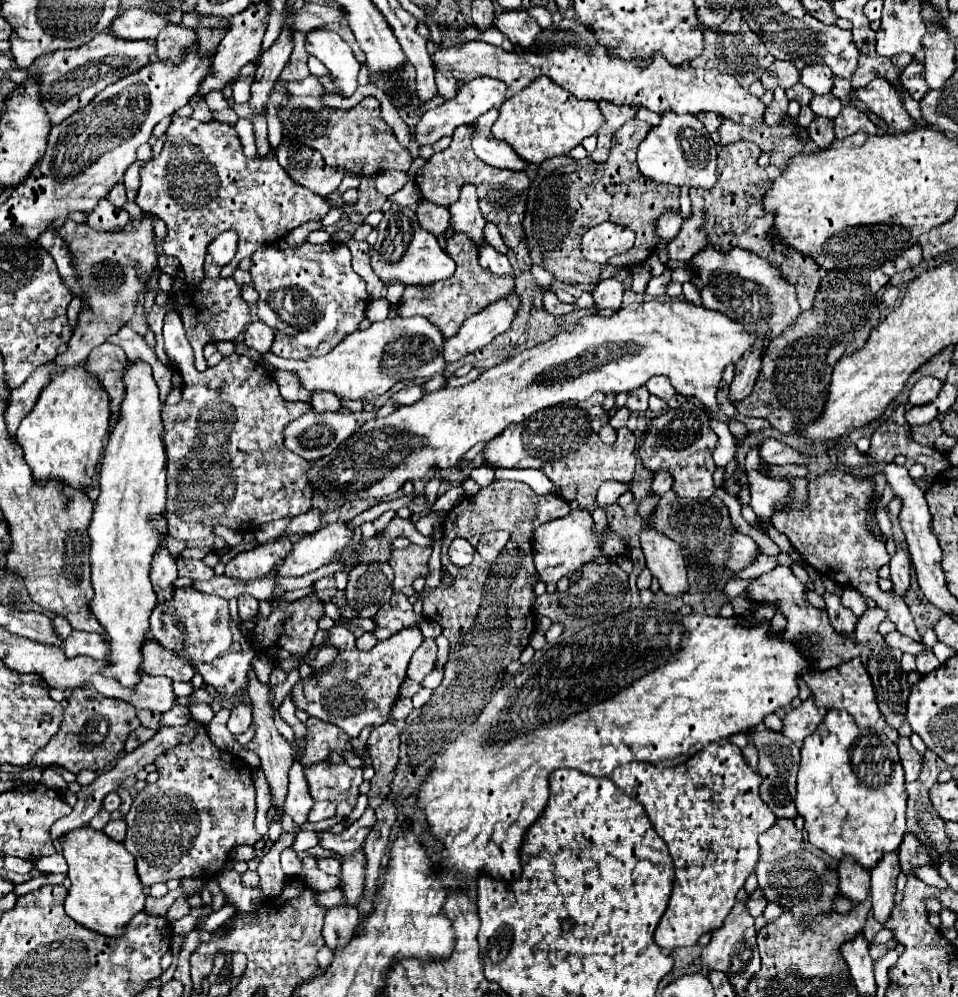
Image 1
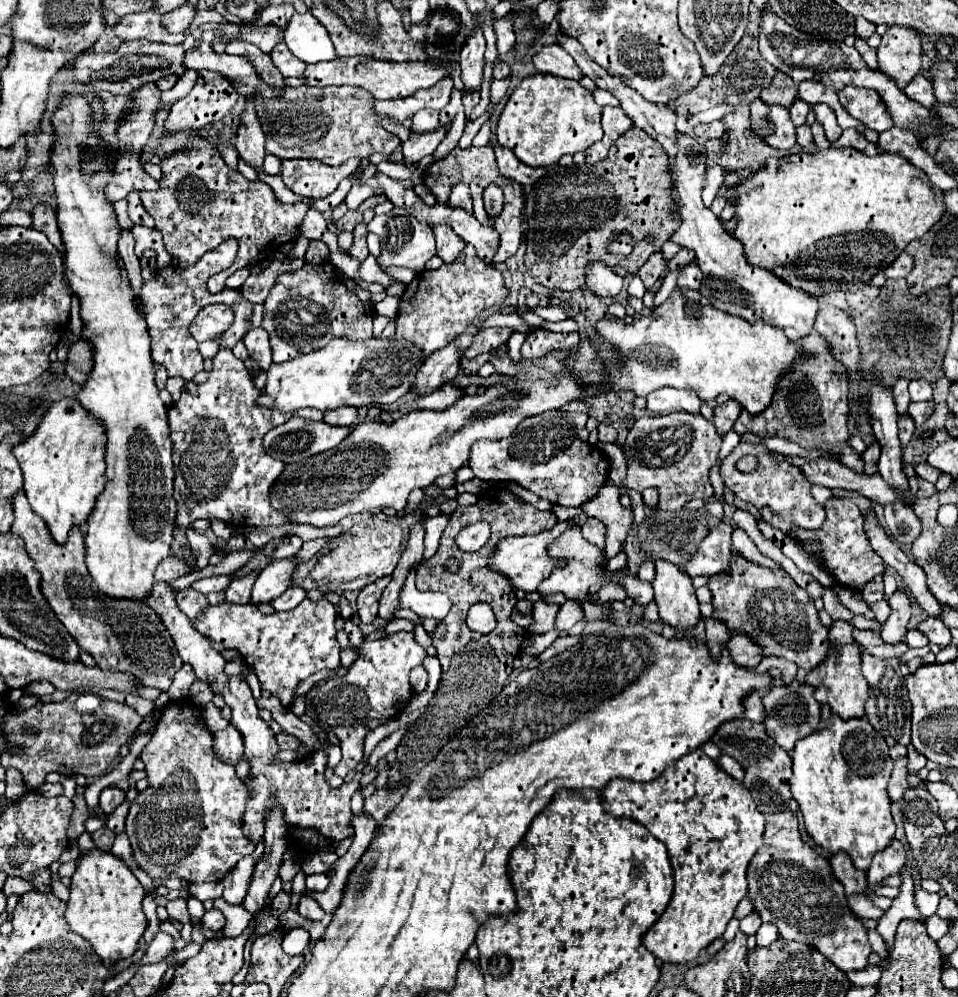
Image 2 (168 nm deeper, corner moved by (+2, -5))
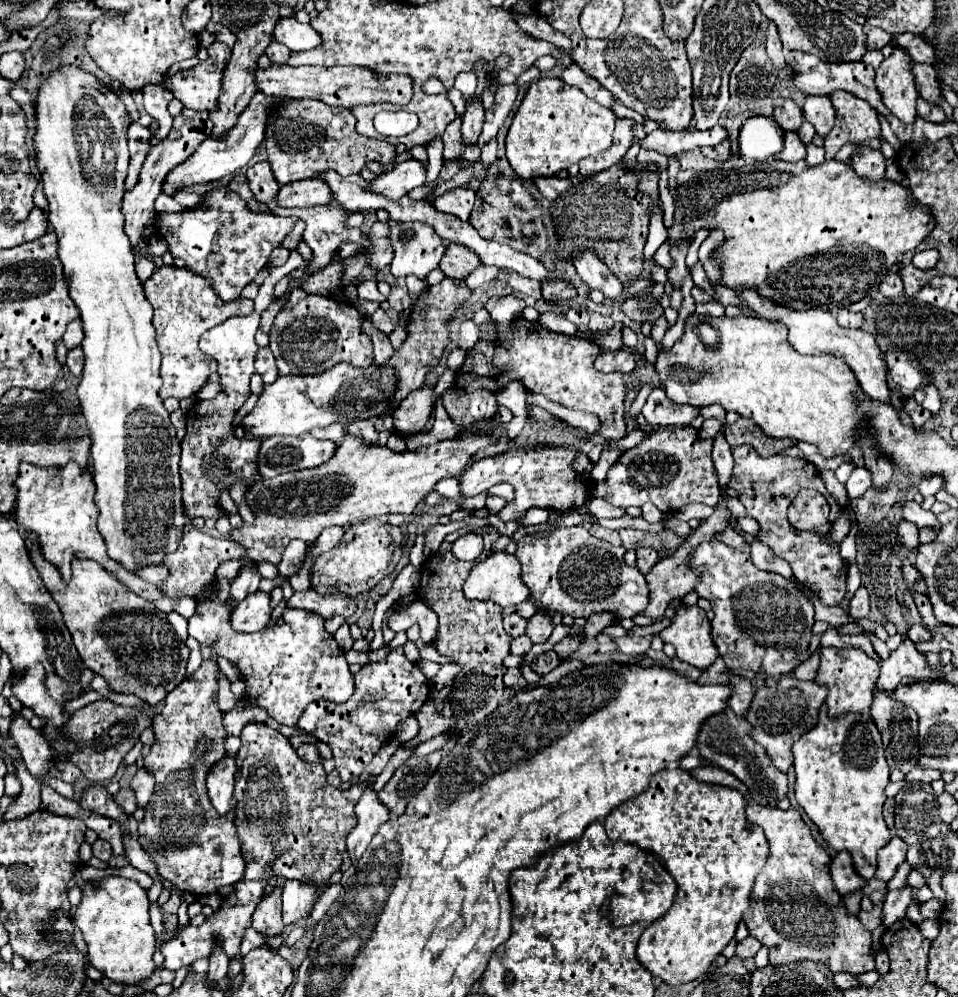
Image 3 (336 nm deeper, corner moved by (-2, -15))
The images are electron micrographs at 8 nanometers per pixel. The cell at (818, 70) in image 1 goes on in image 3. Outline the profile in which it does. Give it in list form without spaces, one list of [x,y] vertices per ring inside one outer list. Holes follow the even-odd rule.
[[[806,96],[804,102],[804,118],[816,128],[816,132],[824,138],[834,122],[836,122],[836,112],[834,106],[830,104],[830,96]]]

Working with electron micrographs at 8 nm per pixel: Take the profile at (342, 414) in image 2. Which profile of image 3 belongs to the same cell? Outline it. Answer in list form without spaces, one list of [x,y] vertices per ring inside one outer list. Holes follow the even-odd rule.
[[[358,420],[354,424],[348,424],[344,428],[346,434],[356,434],[356,436],[362,436],[366,442],[378,442],[378,434],[376,434],[376,428],[370,420]]]

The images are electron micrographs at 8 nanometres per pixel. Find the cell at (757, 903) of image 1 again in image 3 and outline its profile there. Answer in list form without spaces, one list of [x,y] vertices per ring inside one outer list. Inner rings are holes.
[[[748,936],[748,938],[744,938],[742,942],[738,942],[738,948],[736,948],[736,956],[738,958],[742,958],[742,960],[746,960],[746,958],[752,958],[758,950],[760,950],[760,942],[758,940],[754,940],[752,936]]]

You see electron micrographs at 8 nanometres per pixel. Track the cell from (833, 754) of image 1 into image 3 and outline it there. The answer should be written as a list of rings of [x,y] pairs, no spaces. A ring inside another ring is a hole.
[[[822,706],[818,726],[794,742],[792,752],[796,770],[794,792],[798,804],[818,826],[830,848],[836,852],[850,852],[856,872],[866,880],[874,878],[876,852],[884,848],[892,836],[882,814],[890,768],[872,718],[866,712],[830,718]]]

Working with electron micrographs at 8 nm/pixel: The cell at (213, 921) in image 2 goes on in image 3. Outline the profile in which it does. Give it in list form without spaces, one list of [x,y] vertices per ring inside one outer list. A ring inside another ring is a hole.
[[[252,927],[248,928],[240,945],[240,953],[242,957],[248,954],[250,950],[258,947],[268,948],[268,946],[266,946],[266,940],[267,939],[264,936],[256,932]]]

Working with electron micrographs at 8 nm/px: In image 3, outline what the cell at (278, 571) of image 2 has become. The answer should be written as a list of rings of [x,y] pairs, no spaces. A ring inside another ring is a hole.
[[[254,592],[242,600],[232,612],[232,626],[238,632],[258,632],[268,626],[272,618],[270,594],[268,592]]]

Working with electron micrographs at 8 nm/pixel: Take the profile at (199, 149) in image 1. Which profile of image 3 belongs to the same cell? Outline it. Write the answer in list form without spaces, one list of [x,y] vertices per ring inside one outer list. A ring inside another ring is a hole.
[[[208,190],[194,208],[182,212],[162,212],[156,220],[156,234],[168,242],[174,258],[182,258],[186,268],[212,280],[214,292],[228,302],[240,296],[242,288],[268,266],[270,254],[290,234],[296,216],[276,216],[270,212],[252,212],[246,200],[234,190]]]

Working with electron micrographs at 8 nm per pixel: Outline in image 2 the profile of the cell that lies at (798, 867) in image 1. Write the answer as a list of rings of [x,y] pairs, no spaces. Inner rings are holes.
[[[792,810],[766,814],[764,846],[748,866],[748,898],[762,922],[778,926],[780,938],[814,946],[840,970],[864,970],[872,952],[864,924],[852,914],[842,884],[834,878],[828,858],[810,848],[798,830]]]

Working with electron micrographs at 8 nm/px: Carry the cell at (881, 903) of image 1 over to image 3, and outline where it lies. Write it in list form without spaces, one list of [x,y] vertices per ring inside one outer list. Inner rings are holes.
[[[894,836],[890,840],[890,844],[886,844],[880,852],[878,852],[878,870],[876,876],[882,882],[888,882],[894,878],[896,868],[906,860],[906,844],[904,840],[900,840],[898,836]]]

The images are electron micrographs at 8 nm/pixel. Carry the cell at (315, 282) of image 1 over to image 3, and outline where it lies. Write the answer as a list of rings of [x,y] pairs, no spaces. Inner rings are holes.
[[[292,290],[286,306],[278,312],[272,330],[270,330],[270,348],[276,358],[278,372],[282,376],[286,374],[316,374],[332,368],[338,362],[350,362],[354,366],[370,366],[374,362],[374,352],[372,352],[372,340],[368,334],[362,332],[362,322],[364,316],[348,302],[340,302],[328,296],[318,296],[318,294],[308,294],[306,290]]]

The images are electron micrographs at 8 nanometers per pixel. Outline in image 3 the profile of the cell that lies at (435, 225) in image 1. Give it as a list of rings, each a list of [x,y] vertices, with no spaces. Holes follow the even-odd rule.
[[[450,244],[440,260],[440,270],[452,280],[464,280],[478,266],[478,256],[474,256],[470,248],[462,248],[460,244]]]

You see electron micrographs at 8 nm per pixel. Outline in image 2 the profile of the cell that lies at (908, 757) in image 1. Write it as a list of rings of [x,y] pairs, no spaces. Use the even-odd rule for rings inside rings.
[[[900,758],[894,762],[894,770],[892,770],[892,776],[890,776],[890,782],[888,782],[888,796],[890,796],[890,802],[898,802],[904,794],[904,790],[908,788],[908,780],[906,780],[906,758]]]

